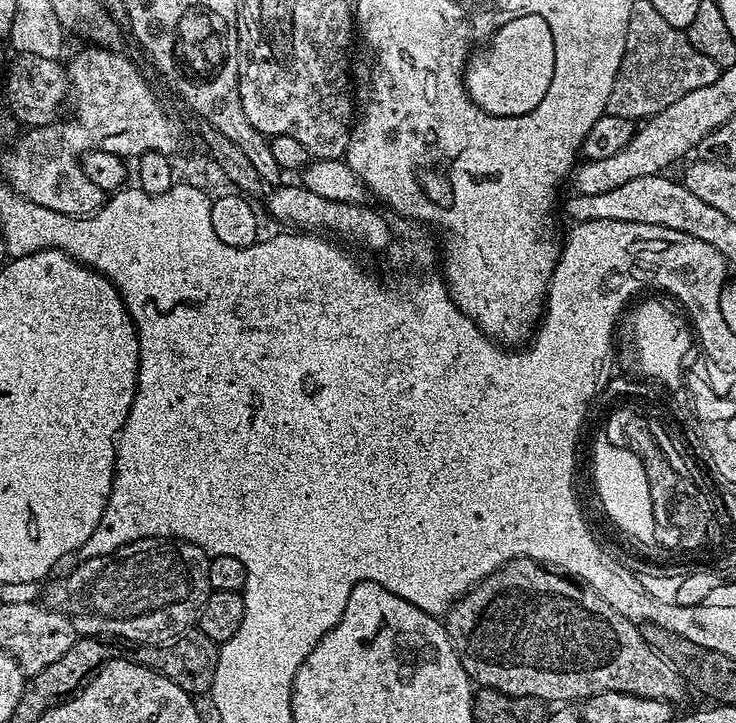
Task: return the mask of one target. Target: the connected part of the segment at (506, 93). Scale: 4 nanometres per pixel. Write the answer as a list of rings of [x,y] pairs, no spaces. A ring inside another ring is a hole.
[[[524,16],[524,20],[508,24],[492,40],[492,48],[479,54],[476,69],[472,71],[476,76],[476,96],[472,101],[486,114],[521,116],[546,98],[546,90],[550,90],[554,78],[554,38],[546,18],[536,20],[536,16]]]

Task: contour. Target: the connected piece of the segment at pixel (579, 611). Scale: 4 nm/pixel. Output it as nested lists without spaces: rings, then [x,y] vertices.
[[[521,558],[512,560],[509,564],[503,564],[494,574],[487,576],[482,582],[475,584],[466,595],[461,596],[459,600],[453,603],[452,607],[446,613],[446,627],[448,637],[466,670],[466,674],[482,688],[493,688],[502,694],[511,696],[529,696],[541,702],[548,700],[560,700],[556,702],[583,702],[594,694],[603,692],[625,692],[634,694],[642,698],[658,698],[669,702],[677,702],[684,696],[686,685],[677,672],[660,657],[657,652],[642,638],[640,628],[633,621],[627,620],[610,602],[606,602],[592,588],[586,584],[577,582],[569,578],[559,570],[553,570],[545,565],[540,564],[537,560],[531,558]]]

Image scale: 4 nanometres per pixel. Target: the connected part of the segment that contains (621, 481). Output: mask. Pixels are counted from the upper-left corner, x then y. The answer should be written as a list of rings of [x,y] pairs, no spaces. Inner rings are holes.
[[[600,436],[592,450],[592,478],[600,504],[611,520],[609,523],[620,533],[628,531],[637,539],[648,540],[658,523],[641,457],[628,447],[615,445],[605,436]]]

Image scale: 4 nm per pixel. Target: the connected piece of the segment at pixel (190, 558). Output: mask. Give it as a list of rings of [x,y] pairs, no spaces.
[[[161,538],[159,540],[135,540],[126,546],[122,546],[116,552],[111,552],[105,556],[98,558],[90,558],[89,560],[81,560],[75,566],[69,576],[64,576],[61,580],[56,580],[48,589],[43,589],[42,600],[47,607],[52,608],[56,612],[60,612],[63,616],[68,617],[68,621],[74,626],[77,637],[95,636],[97,638],[112,638],[108,636],[121,636],[124,640],[140,640],[136,642],[147,642],[149,645],[155,646],[161,642],[171,642],[178,636],[183,636],[199,621],[200,612],[207,602],[210,593],[208,585],[208,563],[210,556],[203,552],[198,546],[188,543],[187,540],[174,540],[171,538]]]

